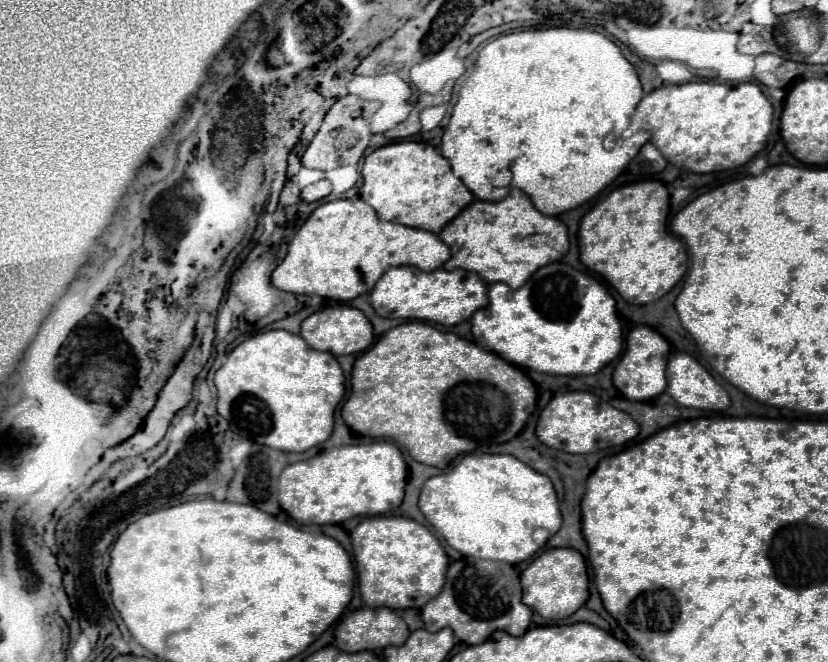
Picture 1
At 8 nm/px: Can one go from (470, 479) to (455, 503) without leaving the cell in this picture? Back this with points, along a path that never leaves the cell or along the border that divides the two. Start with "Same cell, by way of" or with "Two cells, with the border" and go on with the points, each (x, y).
Same cell, by way of (468, 494)

